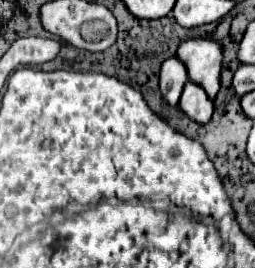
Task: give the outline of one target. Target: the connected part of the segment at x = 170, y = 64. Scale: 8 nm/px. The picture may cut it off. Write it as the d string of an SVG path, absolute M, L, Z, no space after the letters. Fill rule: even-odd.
M170 57L162 63L162 67L160 67L160 93L162 93L162 99L170 107L178 105L178 99L180 99L180 93L182 93L182 87L186 81L188 81L186 67L178 59Z

